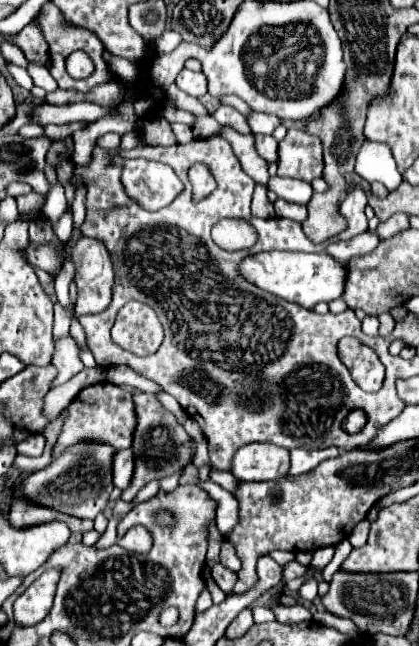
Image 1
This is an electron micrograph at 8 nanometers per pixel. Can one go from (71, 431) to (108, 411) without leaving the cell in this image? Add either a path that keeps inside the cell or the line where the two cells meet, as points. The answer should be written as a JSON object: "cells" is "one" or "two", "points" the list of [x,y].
{"cells":"one","points":[[92,428]]}

